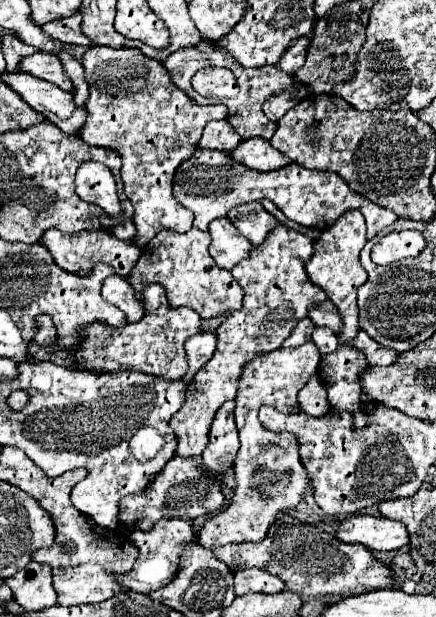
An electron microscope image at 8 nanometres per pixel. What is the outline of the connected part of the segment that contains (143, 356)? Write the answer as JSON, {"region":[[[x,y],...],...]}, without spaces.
{"region":[[[150,284],[144,290],[144,304],[146,314],[134,324],[114,328],[106,326],[106,322],[90,322],[90,326],[82,330],[80,340],[76,344],[82,346],[82,354],[78,354],[78,370],[88,370],[96,374],[132,370],[150,376],[160,376],[168,382],[180,380],[188,370],[184,342],[202,330],[200,316],[194,310],[178,310],[168,306],[166,290],[156,284]]]}

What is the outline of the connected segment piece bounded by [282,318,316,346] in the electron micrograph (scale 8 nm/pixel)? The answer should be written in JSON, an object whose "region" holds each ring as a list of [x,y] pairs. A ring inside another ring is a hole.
{"region":[[[304,318],[296,324],[296,328],[292,330],[292,334],[284,340],[282,346],[302,346],[306,342],[312,340],[312,332],[314,332],[314,322],[310,322],[310,318]]]}

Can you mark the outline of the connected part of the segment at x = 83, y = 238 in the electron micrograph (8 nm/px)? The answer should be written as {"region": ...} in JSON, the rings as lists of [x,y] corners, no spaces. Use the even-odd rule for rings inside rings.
{"region":[[[46,230],[46,234],[42,236],[42,244],[50,250],[54,262],[60,268],[64,268],[68,272],[76,272],[76,274],[86,274],[96,262],[102,260],[104,264],[110,264],[116,270],[116,274],[128,276],[140,258],[140,248],[136,244],[116,240],[108,232],[92,232],[90,230],[86,234],[62,234],[60,230]]]}

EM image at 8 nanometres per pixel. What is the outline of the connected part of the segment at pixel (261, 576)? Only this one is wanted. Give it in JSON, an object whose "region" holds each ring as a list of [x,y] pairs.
{"region":[[[260,568],[240,570],[234,574],[234,588],[236,596],[244,596],[248,592],[264,592],[264,594],[276,594],[284,590],[284,582],[278,576],[268,574]]]}

